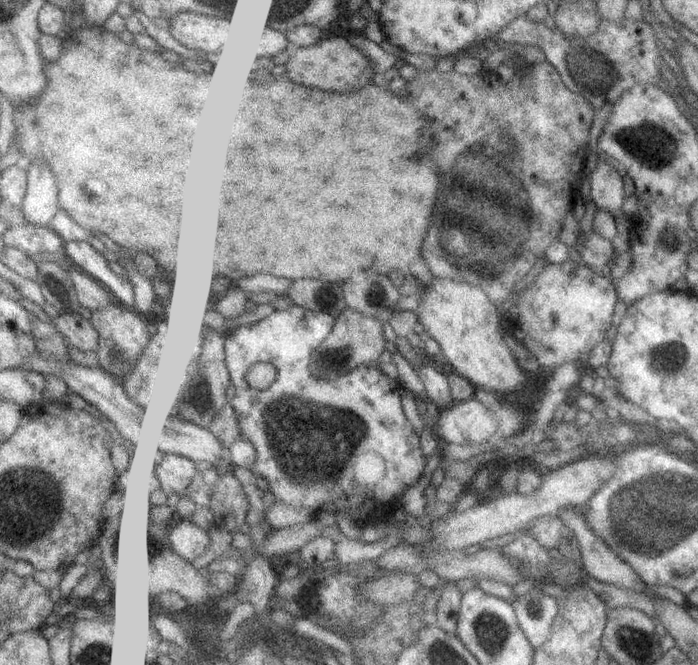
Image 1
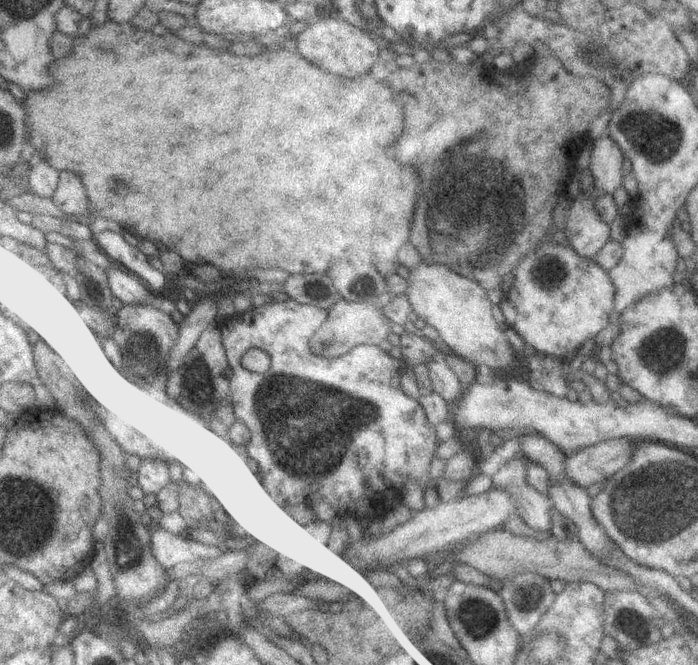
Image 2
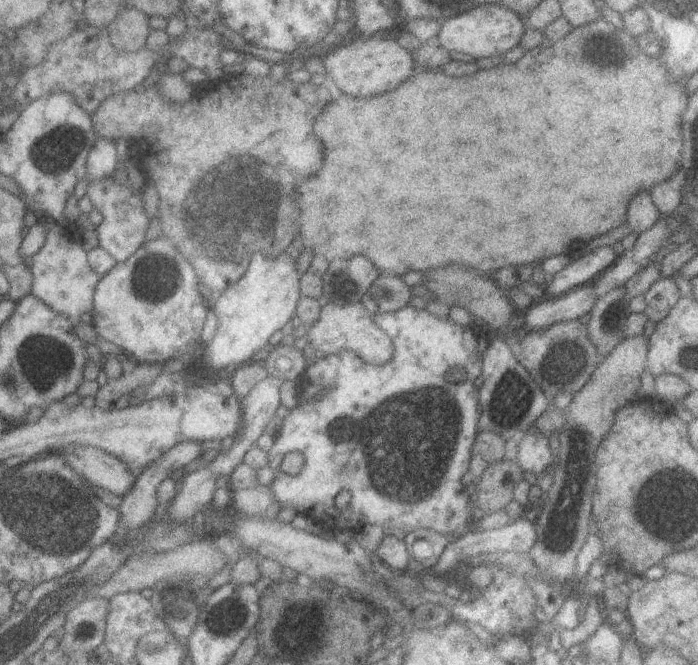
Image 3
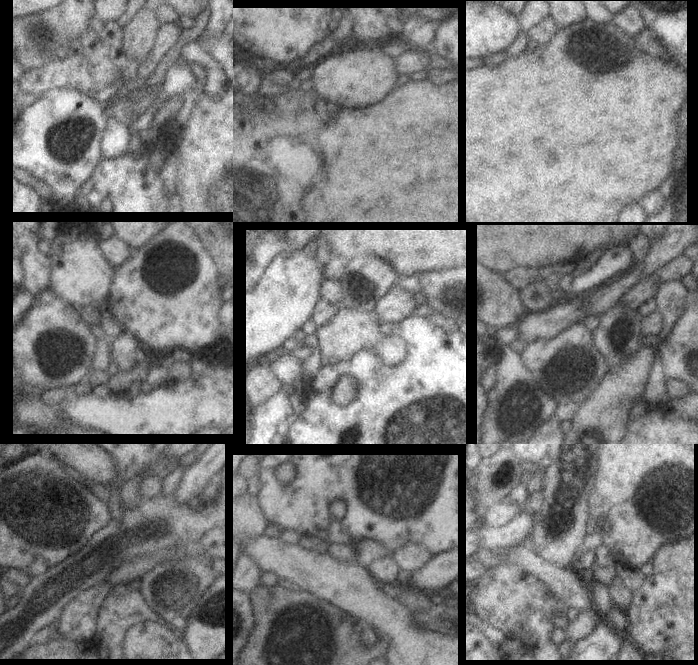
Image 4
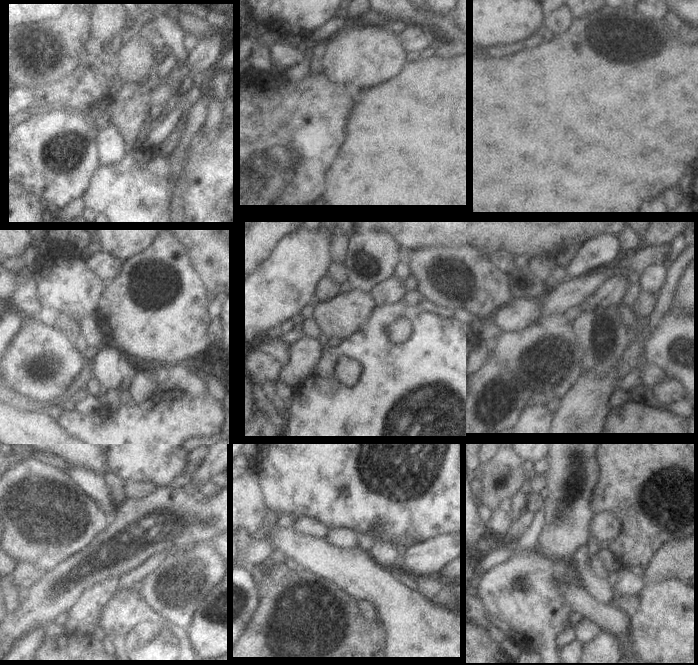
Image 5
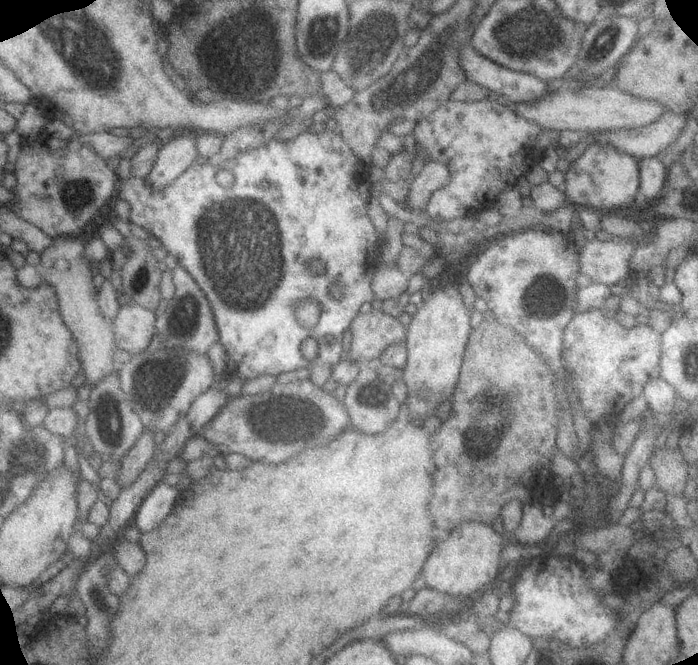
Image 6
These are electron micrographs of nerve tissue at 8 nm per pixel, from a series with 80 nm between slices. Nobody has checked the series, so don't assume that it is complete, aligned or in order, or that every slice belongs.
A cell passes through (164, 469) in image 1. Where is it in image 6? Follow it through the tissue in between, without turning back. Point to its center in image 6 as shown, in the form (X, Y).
(135, 326)

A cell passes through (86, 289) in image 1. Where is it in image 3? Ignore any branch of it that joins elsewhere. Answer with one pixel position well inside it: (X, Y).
(569, 307)

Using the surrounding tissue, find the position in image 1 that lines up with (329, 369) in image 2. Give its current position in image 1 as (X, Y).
(332, 386)

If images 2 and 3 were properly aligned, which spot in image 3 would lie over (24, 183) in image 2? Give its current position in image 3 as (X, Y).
(684, 195)

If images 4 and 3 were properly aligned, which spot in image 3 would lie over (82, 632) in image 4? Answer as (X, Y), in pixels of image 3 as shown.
(90, 638)

